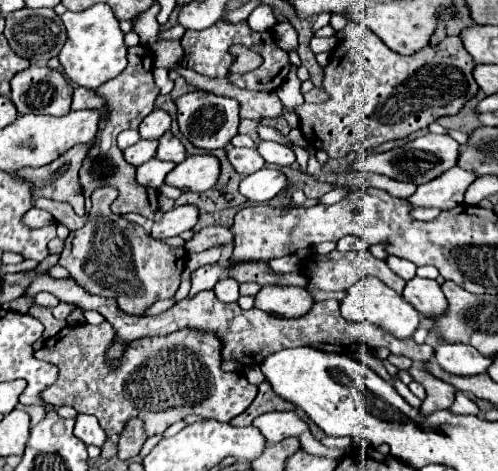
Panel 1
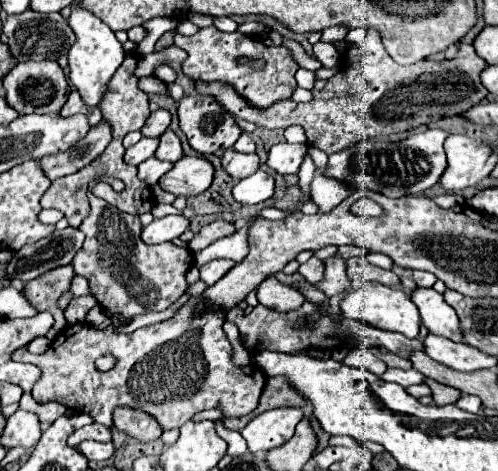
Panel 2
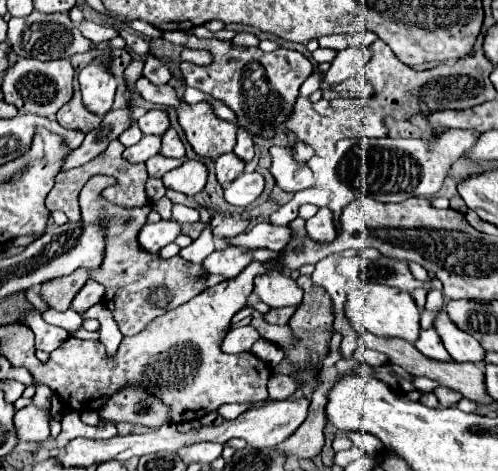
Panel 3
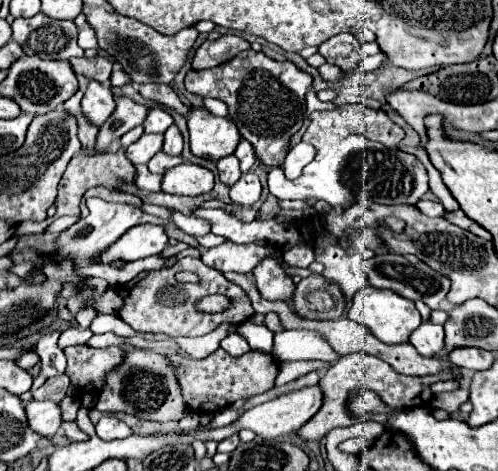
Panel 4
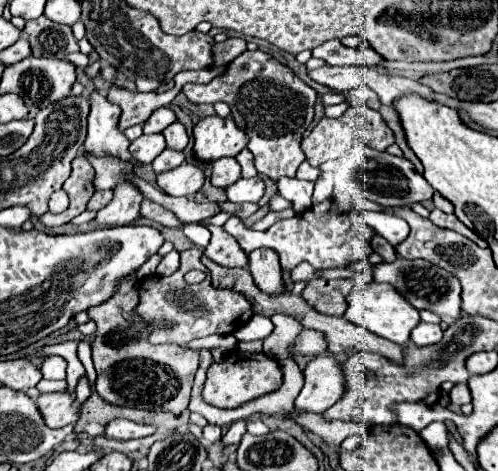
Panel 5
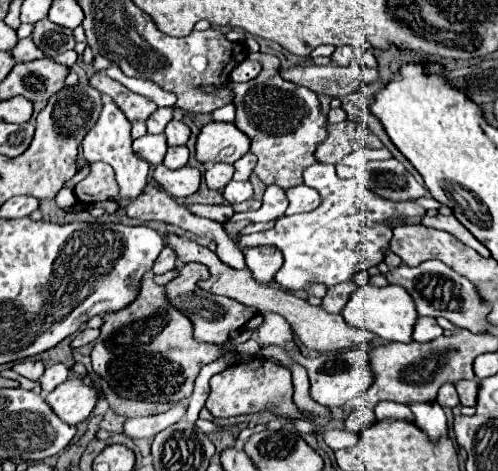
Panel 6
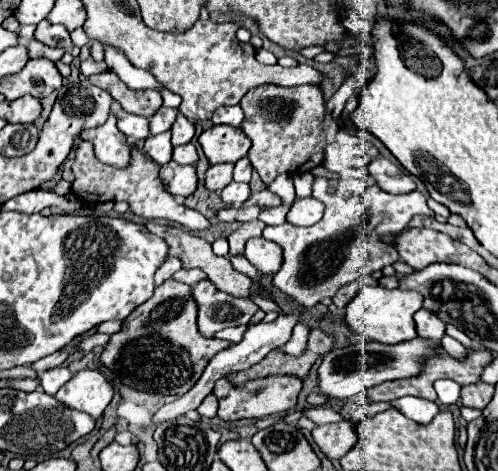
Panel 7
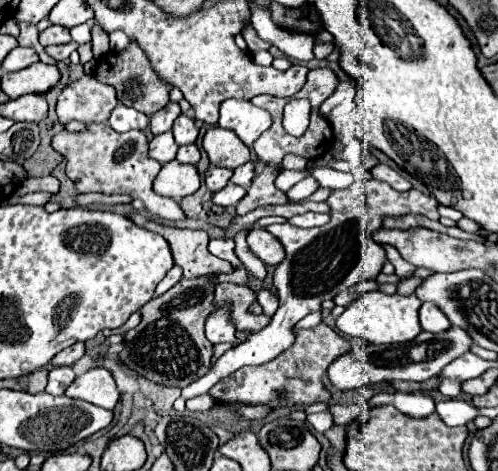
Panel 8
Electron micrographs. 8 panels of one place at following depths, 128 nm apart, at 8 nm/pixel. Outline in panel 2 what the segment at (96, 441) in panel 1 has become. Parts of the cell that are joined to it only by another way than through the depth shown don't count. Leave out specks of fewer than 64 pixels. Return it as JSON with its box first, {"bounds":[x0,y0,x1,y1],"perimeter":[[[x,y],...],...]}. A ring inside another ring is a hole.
{"bounds":[68,424,112,446],"perimeter":[[[90,424],[90,426],[82,426],[82,428],[76,428],[72,432],[72,436],[68,436],[68,446],[76,446],[84,440],[98,440],[98,442],[110,442],[112,440],[112,432],[110,428],[102,426],[102,424]]]}

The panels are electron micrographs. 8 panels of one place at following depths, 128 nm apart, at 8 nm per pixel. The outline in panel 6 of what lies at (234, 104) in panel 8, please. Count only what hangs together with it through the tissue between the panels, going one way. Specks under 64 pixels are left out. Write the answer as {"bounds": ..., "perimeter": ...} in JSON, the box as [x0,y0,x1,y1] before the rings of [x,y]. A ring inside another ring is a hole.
{"bounds":[210,104,236,122],"perimeter":[[[226,104],[222,108],[216,108],[210,118],[216,120],[216,122],[234,122],[234,116],[236,116],[236,108],[234,104]]]}

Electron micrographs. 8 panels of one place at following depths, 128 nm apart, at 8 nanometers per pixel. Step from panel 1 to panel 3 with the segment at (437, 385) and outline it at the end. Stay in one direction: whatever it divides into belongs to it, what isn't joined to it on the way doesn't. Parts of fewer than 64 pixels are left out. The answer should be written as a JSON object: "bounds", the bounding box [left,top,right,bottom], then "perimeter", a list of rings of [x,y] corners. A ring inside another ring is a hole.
{"bounds":[434,386,462,408],"perimeter":[[[438,386],[438,388],[434,390],[434,394],[436,394],[436,398],[438,398],[440,406],[444,406],[444,408],[458,404],[458,402],[460,402],[460,398],[462,398],[462,394],[460,394],[460,392],[454,392],[454,390],[444,388],[444,386]]]}

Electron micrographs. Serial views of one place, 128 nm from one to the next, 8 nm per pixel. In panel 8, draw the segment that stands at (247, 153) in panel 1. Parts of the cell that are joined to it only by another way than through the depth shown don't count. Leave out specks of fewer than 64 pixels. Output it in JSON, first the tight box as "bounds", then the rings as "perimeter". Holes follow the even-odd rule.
{"bounds":[206,166,232,192],"perimeter":[[[210,166],[208,172],[206,172],[206,186],[208,186],[212,192],[218,192],[218,190],[222,190],[222,188],[228,184],[230,176],[232,176],[232,170],[228,170],[228,168],[218,168],[218,166]]]}

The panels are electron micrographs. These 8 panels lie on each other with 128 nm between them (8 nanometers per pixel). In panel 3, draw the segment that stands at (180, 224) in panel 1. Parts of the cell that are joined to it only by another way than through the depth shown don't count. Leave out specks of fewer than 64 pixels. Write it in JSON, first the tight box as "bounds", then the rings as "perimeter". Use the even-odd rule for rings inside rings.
{"bounds":[138,220,180,252],"perimeter":[[[160,220],[156,224],[144,224],[138,232],[138,244],[146,252],[160,252],[166,244],[174,242],[180,234],[180,224],[174,220]]]}

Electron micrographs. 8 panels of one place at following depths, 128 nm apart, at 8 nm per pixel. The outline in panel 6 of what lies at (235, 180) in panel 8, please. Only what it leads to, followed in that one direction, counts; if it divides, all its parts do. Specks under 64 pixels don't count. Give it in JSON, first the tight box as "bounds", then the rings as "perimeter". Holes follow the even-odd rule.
{"bounds":[234,152,256,180],"perimeter":[[[250,152],[246,154],[246,156],[242,156],[238,162],[234,162],[234,180],[248,180],[248,176],[252,174],[252,170],[254,170],[254,166],[256,166],[256,156],[252,156]]]}

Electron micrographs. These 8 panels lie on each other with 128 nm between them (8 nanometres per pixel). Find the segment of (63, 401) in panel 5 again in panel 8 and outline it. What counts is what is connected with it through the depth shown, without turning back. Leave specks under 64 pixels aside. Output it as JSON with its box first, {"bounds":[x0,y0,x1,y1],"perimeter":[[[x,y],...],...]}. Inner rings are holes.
{"bounds":[66,368,120,410],"perimeter":[[[92,368],[86,374],[78,376],[66,390],[70,398],[80,398],[96,406],[112,410],[120,400],[120,392],[112,374],[106,368]]]}

